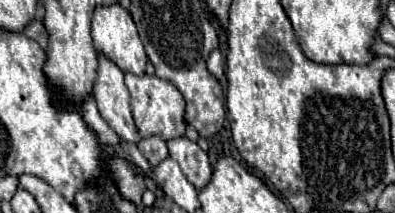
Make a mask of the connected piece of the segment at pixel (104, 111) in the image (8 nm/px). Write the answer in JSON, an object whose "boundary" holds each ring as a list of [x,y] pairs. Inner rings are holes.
{"boundary":[[[99,53],[97,81],[93,85],[93,97],[97,101],[101,117],[109,123],[113,131],[125,141],[139,143],[141,135],[137,133],[129,109],[129,91],[123,83],[123,71],[101,53]]]}

